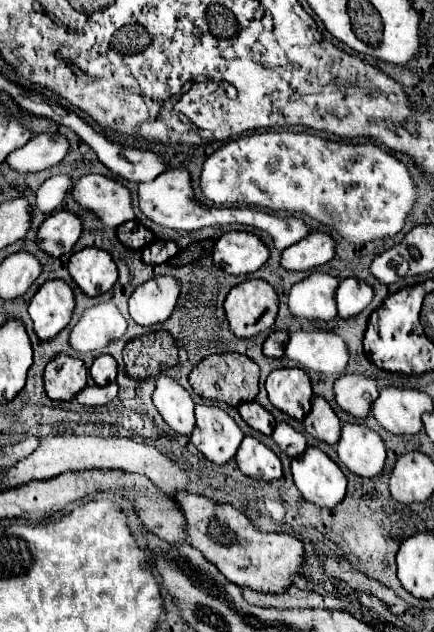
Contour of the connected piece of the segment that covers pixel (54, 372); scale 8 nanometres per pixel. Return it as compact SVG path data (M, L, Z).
M54 356L44 370L44 388L52 400L72 400L86 386L88 370L80 358Z

